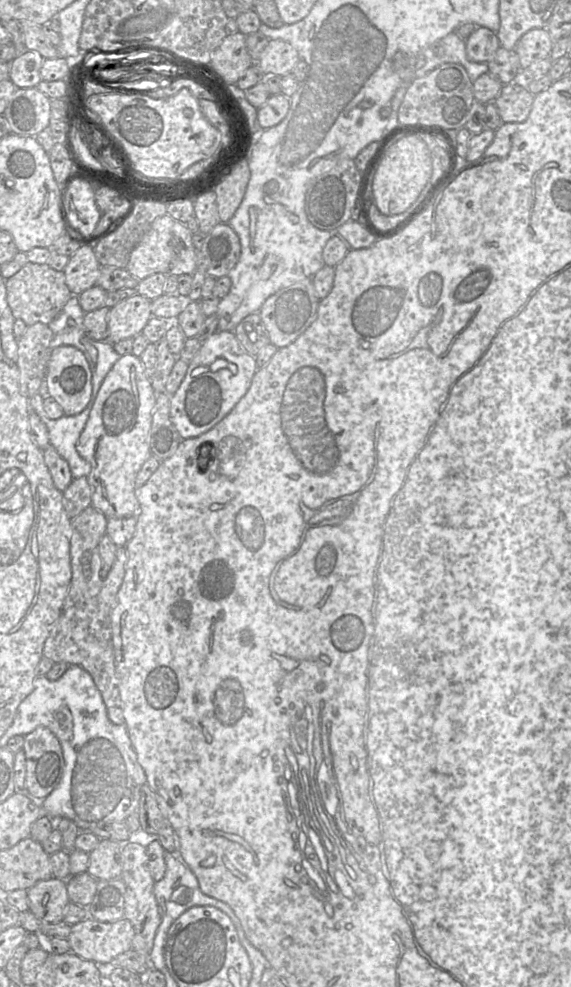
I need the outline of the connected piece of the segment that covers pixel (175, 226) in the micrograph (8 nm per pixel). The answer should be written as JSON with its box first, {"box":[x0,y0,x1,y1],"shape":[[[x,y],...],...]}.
{"box":[126,214,197,281],"shape":[[[169,214],[156,218],[131,252],[126,267],[127,271],[139,281],[156,273],[193,275],[197,267],[192,235],[192,232],[185,224],[174,219]]]}

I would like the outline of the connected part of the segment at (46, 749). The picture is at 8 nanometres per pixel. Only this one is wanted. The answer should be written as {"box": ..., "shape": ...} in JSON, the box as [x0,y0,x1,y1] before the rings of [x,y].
{"box":[24,727,65,801],"shape":[[[46,727],[24,736],[25,792],[37,801],[45,799],[62,779],[65,761],[58,738]]]}

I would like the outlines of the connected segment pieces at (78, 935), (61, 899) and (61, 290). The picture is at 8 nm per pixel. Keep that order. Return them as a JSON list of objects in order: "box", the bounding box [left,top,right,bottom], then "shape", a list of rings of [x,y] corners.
[{"box":[67,918,134,964],"shape":[[[92,918],[72,925],[67,940],[71,952],[96,964],[111,964],[115,957],[132,948],[134,928],[122,918],[115,922],[99,922]]]},{"box":[27,876,70,923],"shape":[[[54,876],[39,881],[27,890],[29,911],[38,919],[48,923],[63,921],[67,905],[70,903],[67,893],[67,880]]]},{"box":[5,262,71,326],"shape":[[[27,262],[17,273],[5,280],[6,300],[15,319],[22,320],[27,326],[35,323],[49,324],[63,309],[71,298],[64,271],[58,271],[47,263],[38,264]]]}]

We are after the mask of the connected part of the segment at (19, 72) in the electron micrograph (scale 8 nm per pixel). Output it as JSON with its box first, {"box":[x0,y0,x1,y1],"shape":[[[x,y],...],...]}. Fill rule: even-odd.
{"box":[9,50,44,88],"shape":[[[22,50],[9,63],[9,79],[18,88],[36,87],[42,80],[40,69],[44,58],[32,50]]]}

